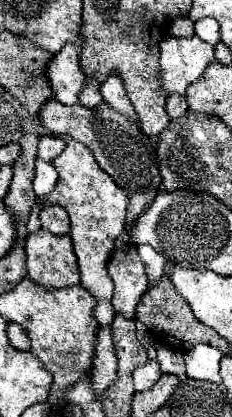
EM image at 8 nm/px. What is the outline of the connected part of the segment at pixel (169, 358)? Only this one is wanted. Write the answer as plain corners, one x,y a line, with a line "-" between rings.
158,346
156,352
158,352
158,364
160,364
162,374
184,376
184,360
182,360
180,352
166,348
166,346

